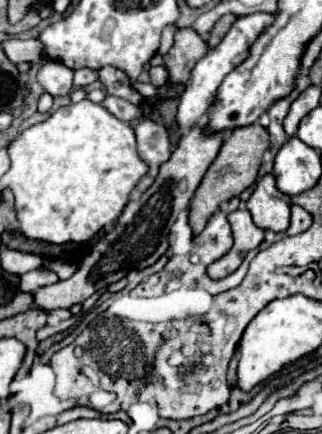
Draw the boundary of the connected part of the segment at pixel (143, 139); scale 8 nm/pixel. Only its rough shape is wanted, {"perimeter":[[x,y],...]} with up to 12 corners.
{"perimeter":[[151,119],[137,123],[137,153],[149,165],[137,183],[145,191],[171,157],[167,129]]}

